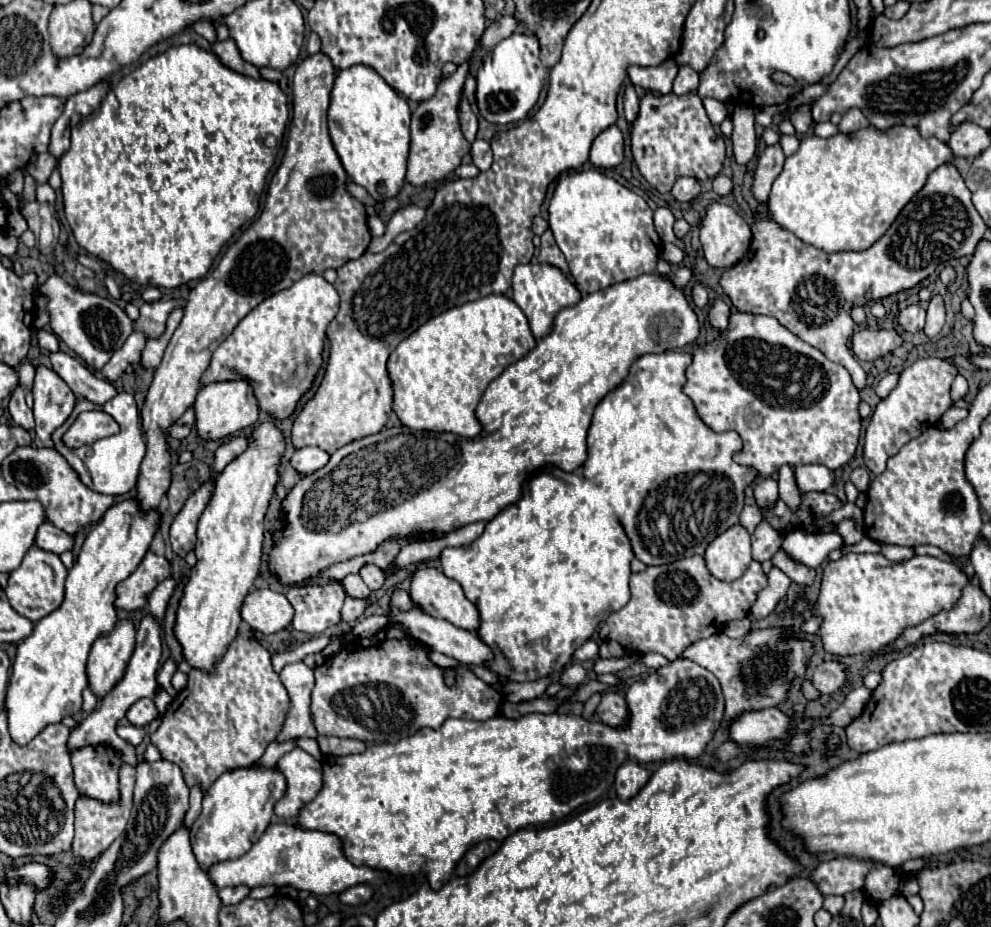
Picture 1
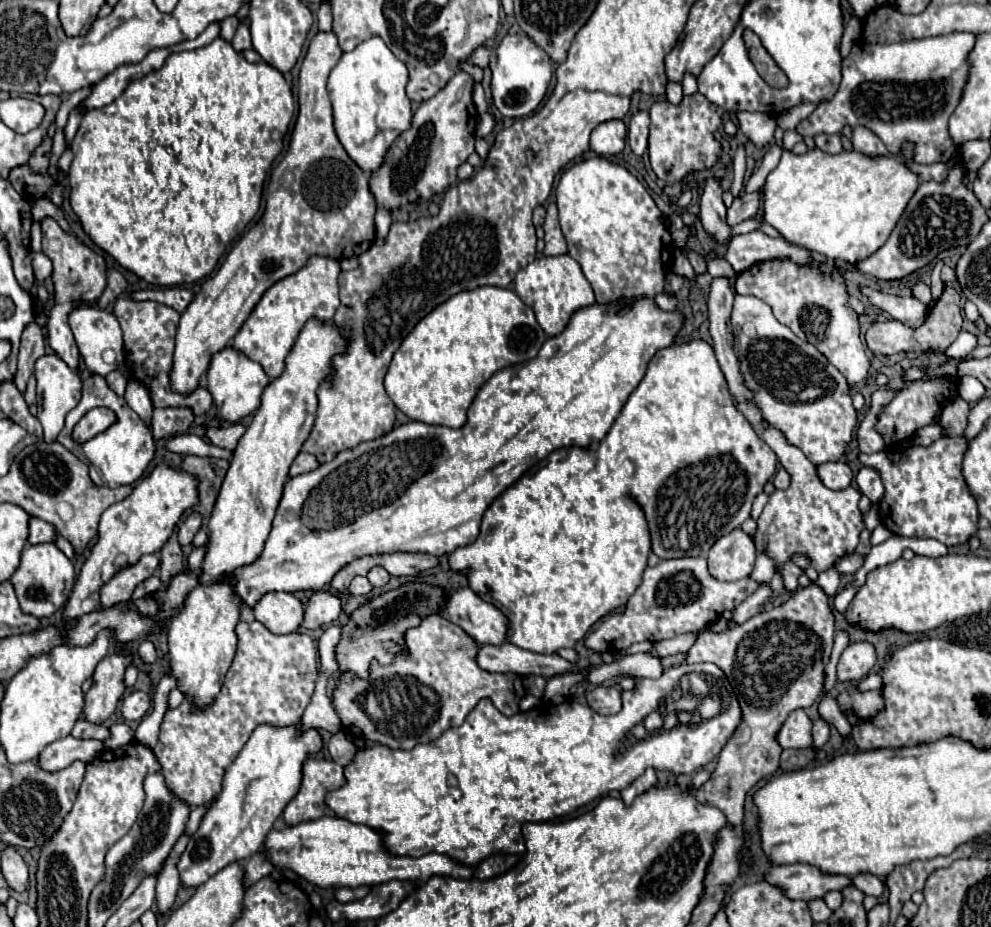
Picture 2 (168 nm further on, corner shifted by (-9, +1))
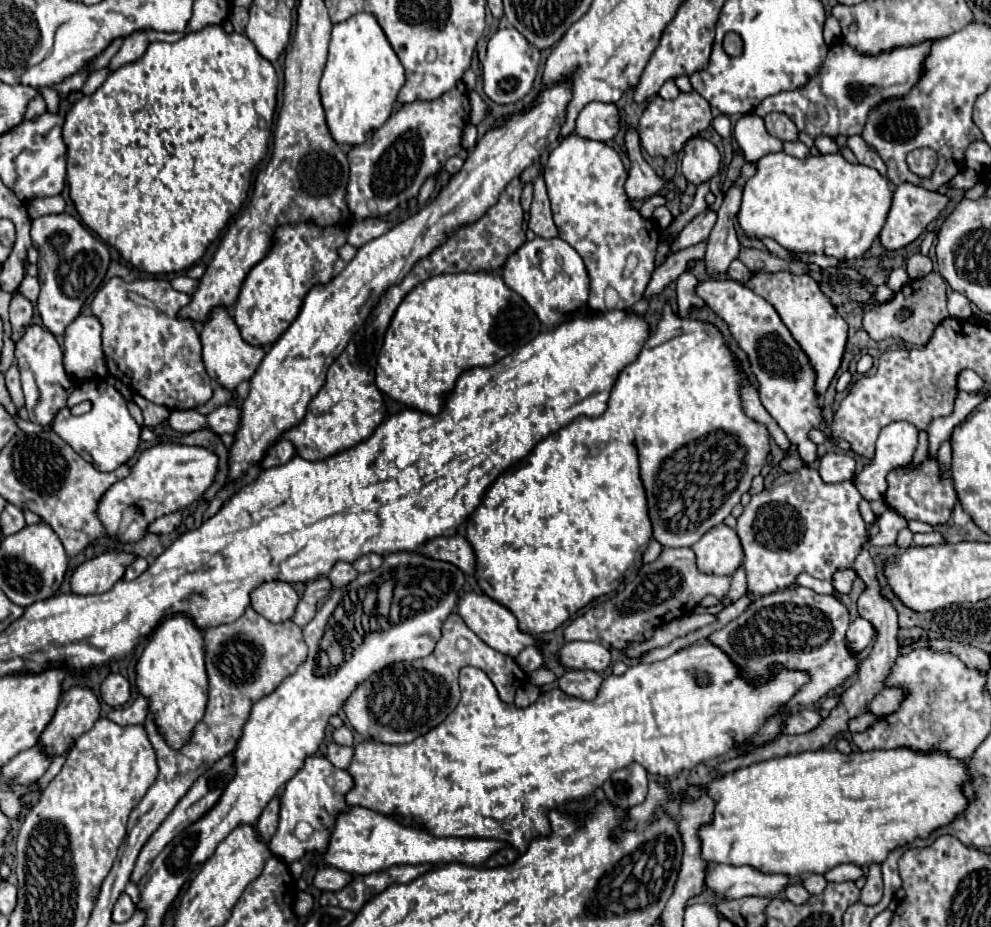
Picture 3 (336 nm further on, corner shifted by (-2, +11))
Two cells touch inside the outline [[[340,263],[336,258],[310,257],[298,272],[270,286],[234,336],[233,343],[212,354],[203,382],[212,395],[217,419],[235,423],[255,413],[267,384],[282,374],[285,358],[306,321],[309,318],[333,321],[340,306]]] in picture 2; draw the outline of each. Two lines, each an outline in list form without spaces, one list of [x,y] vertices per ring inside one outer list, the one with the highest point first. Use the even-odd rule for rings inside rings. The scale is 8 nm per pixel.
[[[319,255],[310,257],[298,272],[275,282],[264,292],[234,336],[232,347],[258,362],[270,379],[278,378],[285,368],[285,358],[292,350],[306,321],[309,318],[333,321],[340,306],[338,287],[340,263],[341,260],[336,258]]]
[[[232,345],[212,354],[203,380],[212,395],[213,405],[217,409],[217,419],[228,423],[242,421],[249,414],[255,413],[260,407],[262,392],[270,381],[270,377],[258,362],[248,358],[246,354],[236,350]]]

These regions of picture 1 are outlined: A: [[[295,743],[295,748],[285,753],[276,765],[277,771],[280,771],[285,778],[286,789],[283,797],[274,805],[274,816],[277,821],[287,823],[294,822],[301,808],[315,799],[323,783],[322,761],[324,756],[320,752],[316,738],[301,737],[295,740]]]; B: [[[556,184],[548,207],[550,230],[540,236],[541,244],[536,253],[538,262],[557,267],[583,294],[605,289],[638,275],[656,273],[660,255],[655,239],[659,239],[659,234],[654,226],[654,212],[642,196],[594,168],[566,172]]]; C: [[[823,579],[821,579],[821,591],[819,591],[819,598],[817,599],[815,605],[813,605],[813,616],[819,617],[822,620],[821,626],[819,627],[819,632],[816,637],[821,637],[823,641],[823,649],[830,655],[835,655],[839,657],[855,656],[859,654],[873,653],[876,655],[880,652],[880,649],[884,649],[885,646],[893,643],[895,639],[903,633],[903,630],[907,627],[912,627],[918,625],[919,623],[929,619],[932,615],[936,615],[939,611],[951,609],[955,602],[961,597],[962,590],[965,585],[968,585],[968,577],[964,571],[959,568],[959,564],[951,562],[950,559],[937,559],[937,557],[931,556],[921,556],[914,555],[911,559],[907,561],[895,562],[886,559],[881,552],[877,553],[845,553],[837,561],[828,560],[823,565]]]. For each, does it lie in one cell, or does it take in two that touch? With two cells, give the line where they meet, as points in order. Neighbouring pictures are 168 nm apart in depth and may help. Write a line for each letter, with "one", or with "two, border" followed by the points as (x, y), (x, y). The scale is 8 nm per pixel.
A: two, border (296, 746), (306, 750), (321, 762)
B: two, border (550, 229), (556, 245), (561, 251), (570, 274), (576, 283)
C: one

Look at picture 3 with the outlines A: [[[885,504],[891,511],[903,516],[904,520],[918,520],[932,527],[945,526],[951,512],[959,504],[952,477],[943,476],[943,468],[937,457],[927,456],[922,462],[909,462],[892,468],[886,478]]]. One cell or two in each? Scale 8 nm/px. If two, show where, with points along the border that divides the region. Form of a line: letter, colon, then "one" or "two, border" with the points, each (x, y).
A: one

